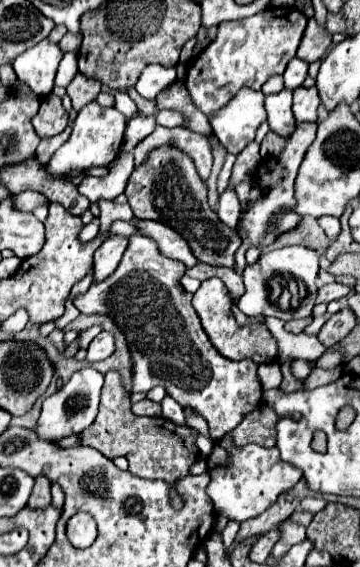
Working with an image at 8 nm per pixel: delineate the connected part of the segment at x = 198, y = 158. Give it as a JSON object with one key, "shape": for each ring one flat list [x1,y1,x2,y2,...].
{"shape":[[160,125,156,126,153,133,133,149,135,165,140,166,153,149,161,147,161,145,167,145,167,143,173,143,179,149,183,149,193,159,193,163,197,165,199,177,203,181,209,179,211,151,209,151,207,137,183,127,167,128]]}

